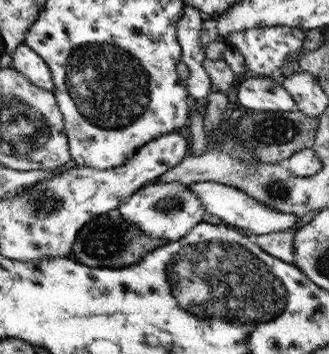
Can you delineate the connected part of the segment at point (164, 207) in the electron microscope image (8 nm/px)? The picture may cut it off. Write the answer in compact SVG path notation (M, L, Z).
M150 183L134 192L130 199L117 207L121 217L145 235L176 241L181 239L195 224L202 221L205 210L200 199L184 183Z

